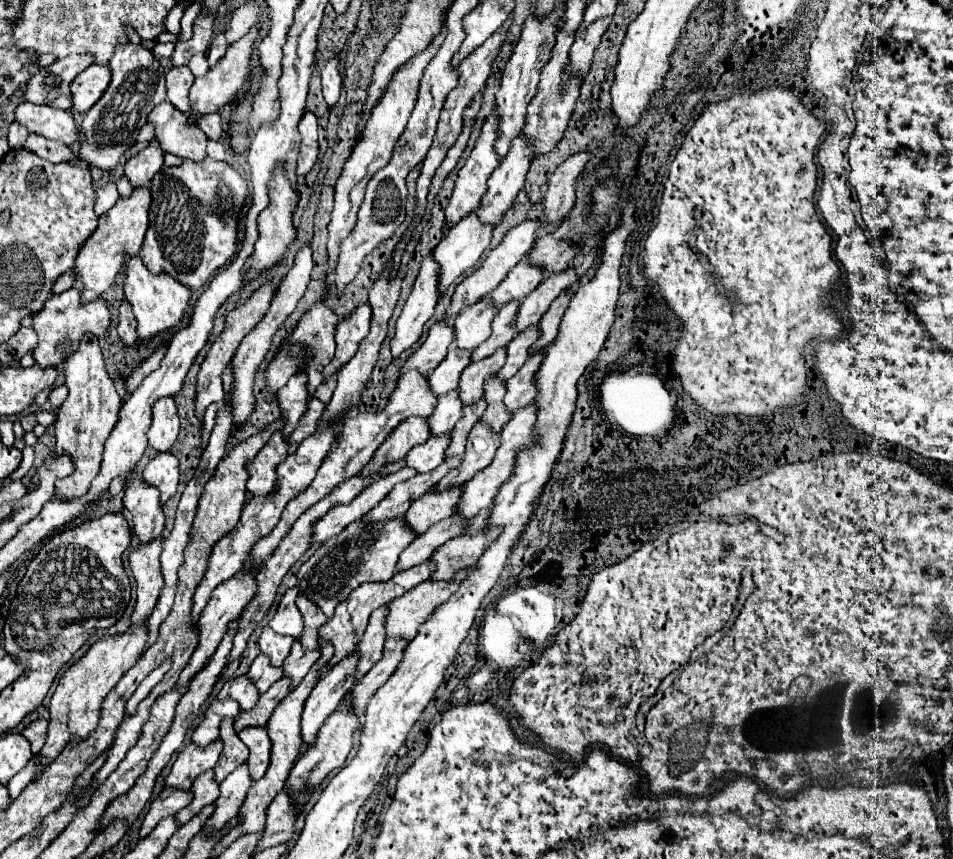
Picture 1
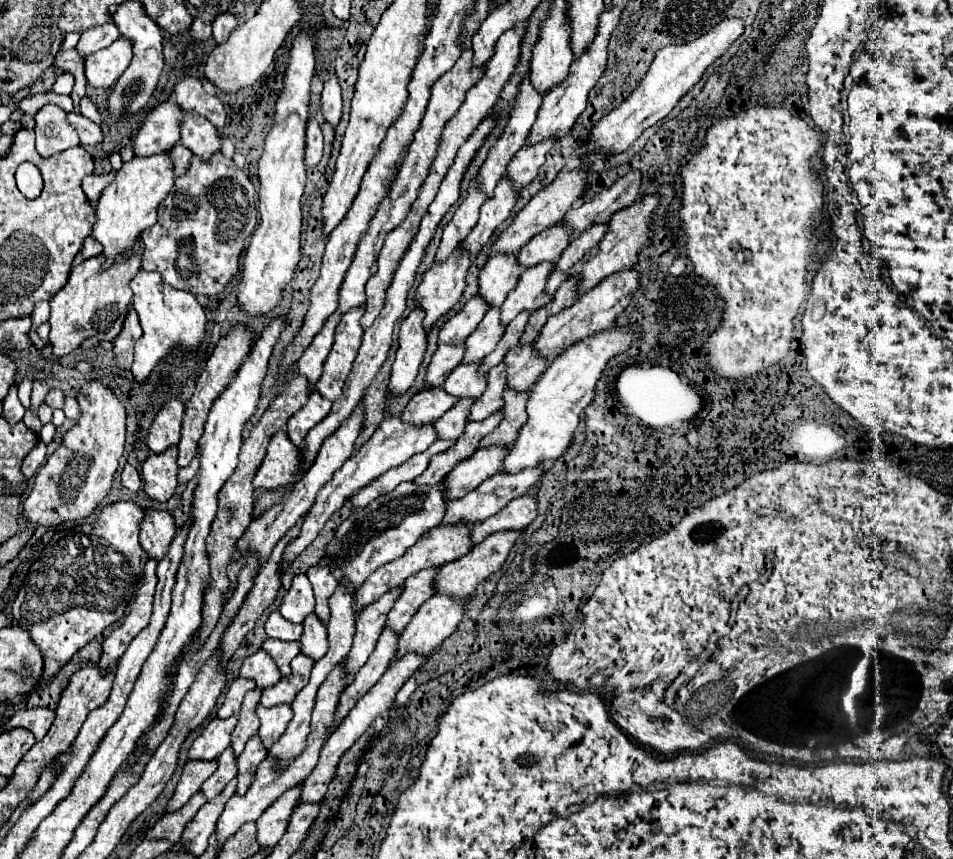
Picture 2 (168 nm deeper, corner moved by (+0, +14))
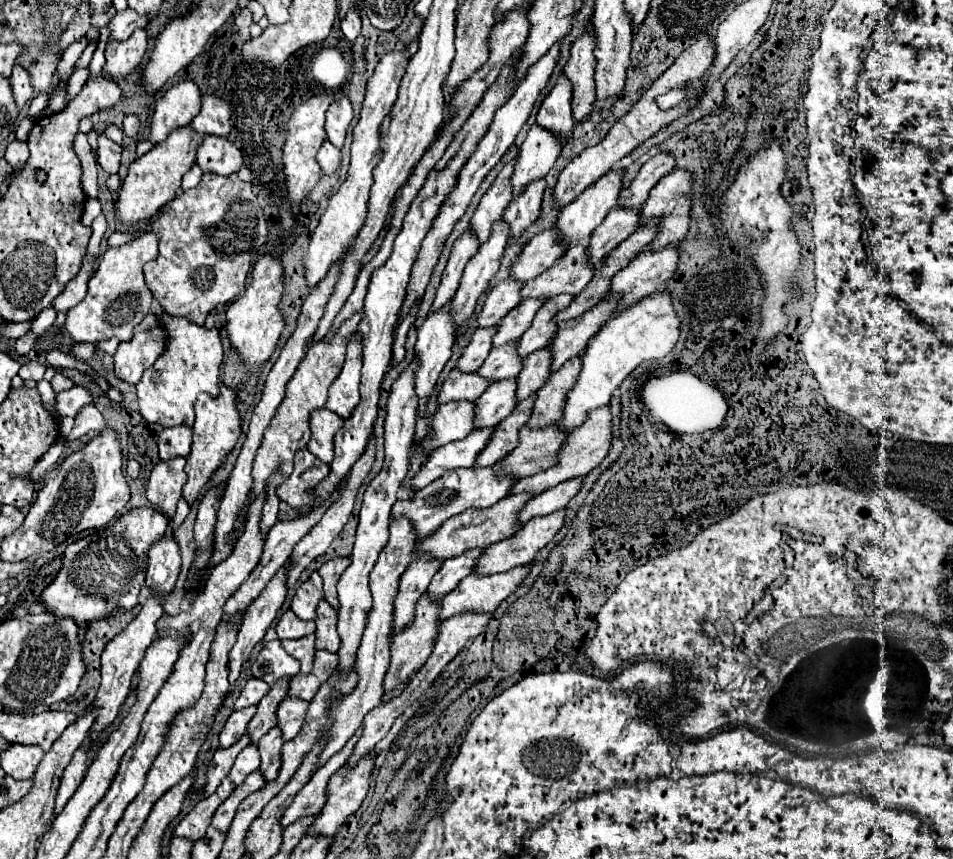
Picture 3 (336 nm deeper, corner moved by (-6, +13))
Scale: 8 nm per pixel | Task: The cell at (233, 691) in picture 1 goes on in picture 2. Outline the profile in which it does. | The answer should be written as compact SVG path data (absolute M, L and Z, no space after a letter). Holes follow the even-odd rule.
M258 650L256 654L252 654L244 660L244 664L240 668L240 676L254 680L256 688L274 686L282 678L274 660L264 650Z

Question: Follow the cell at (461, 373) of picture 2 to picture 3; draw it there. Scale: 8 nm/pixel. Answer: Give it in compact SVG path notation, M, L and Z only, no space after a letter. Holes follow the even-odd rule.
M508 343L504 347L496 347L490 351L484 365L478 369L478 375L502 381L506 377L514 377L520 373L522 357L516 355L516 343Z

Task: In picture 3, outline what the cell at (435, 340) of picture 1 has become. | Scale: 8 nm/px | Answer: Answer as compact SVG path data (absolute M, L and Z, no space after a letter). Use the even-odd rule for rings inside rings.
M508 277L502 283L498 283L486 297L484 309L478 317L478 325L480 327L492 327L496 323L500 323L500 319L504 319L504 315L508 315L510 309L514 309L522 299L520 299L520 287L524 287L524 283Z

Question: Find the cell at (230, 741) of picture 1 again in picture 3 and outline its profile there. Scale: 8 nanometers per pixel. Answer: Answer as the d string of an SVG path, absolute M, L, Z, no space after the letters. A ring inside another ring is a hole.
M284 677L278 679L272 689L262 697L262 701L258 703L258 713L252 717L252 721L248 723L248 735L252 737L252 743L258 743L258 739L276 725L276 707L280 705L280 701L288 695L288 683L292 677Z

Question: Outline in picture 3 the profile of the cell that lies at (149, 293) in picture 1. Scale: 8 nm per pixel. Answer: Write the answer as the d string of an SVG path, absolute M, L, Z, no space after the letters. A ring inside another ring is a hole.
M160 313L162 327L168 333L168 347L156 363L144 371L142 379L136 383L136 393L140 397L140 413L148 423L156 423L164 429L176 425L194 425L194 403L200 393L218 397L220 393L220 365L222 365L222 343L218 329L204 329L190 323L184 317L170 317Z

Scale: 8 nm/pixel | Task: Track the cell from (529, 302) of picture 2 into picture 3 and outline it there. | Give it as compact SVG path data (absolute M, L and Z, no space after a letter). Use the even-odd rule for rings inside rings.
M588 243L570 247L556 265L546 269L522 289L522 297L556 297L560 293L578 295L592 281L594 267L588 267Z

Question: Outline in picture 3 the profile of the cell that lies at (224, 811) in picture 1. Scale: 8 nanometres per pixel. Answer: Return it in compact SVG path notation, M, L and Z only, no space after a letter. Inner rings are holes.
M272 727L260 741L258 749L262 755L260 771L264 773L266 781L276 779L276 773L280 771L280 747L284 745L284 739L280 735L280 727Z

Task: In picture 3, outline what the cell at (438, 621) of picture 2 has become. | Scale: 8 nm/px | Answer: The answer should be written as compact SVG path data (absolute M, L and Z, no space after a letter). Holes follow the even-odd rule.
M520 565L514 567L508 573L496 573L496 575L474 575L470 573L464 577L454 591L444 595L442 599L442 619L448 619L458 613L466 611L492 611L496 609L508 595L516 591L516 587L522 585L522 581L528 577L532 565Z

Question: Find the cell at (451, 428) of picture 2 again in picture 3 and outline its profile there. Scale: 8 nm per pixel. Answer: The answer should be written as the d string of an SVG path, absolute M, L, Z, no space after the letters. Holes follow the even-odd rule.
M516 377L512 379L502 379L492 383L480 399L476 399L476 429L490 427L500 423L500 419L506 419L512 411L516 409Z

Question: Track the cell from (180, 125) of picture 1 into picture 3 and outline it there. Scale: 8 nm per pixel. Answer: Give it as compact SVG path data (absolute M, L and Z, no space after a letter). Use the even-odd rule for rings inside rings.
M206 135L198 147L198 165L204 173L216 175L232 175L242 167L240 149L228 139L220 139L216 135Z

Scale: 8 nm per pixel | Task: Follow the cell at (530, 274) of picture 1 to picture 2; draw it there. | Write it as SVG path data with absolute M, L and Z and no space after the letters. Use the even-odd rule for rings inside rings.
M562 224L548 228L546 232L534 236L526 246L520 248L518 252L518 264L522 268L538 266L542 262L556 262L562 250L570 242L570 230L566 230Z

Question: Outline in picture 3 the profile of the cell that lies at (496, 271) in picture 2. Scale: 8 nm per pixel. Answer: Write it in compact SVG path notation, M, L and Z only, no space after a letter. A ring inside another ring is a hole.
M556 229L544 231L536 235L520 253L518 261L512 265L512 277L518 281L530 281L536 279L542 271L552 267L558 259L558 255L564 255L568 247L560 247L556 243Z

